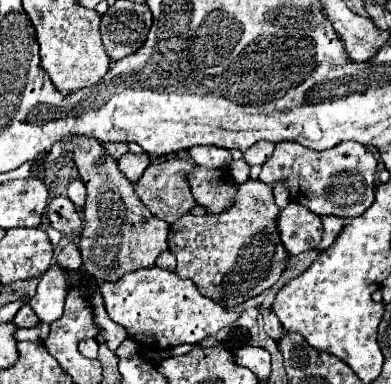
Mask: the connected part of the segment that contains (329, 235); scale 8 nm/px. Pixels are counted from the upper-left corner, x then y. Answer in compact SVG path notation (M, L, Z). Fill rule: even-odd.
M323 217L321 221L323 221L323 241L319 243L319 249L327 249L333 245L335 237L345 227L345 219L343 217Z

